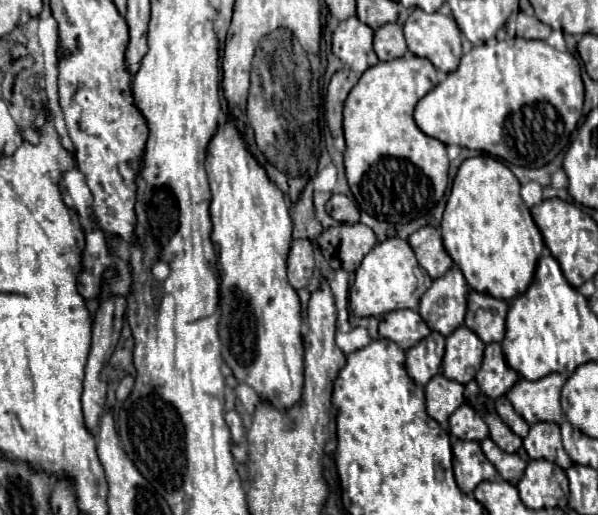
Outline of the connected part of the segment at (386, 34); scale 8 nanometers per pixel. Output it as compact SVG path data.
M387 23L375 31L375 53L379 61L391 61L407 55L403 29L397 23Z

